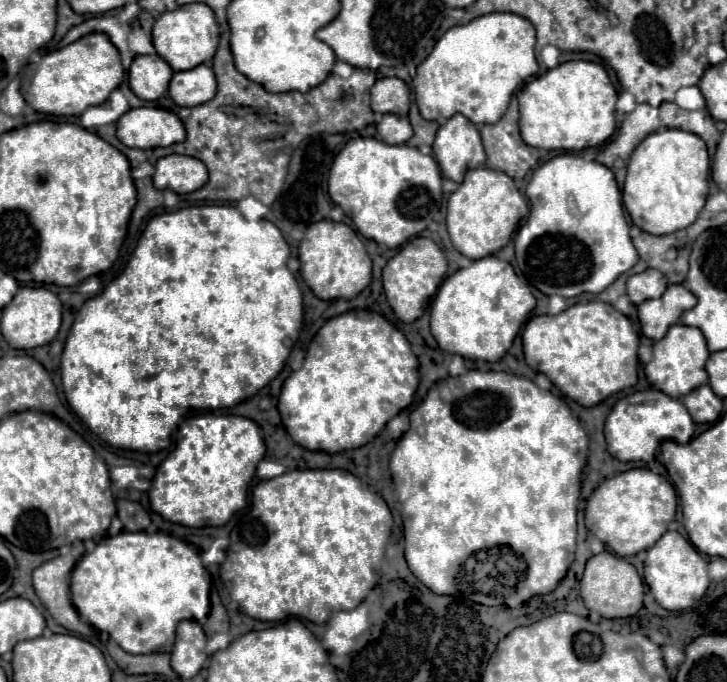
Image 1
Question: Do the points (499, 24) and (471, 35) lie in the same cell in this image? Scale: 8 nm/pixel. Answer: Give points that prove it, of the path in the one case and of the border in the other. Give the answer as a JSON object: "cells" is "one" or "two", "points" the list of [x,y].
{"cells":"one","points":[[485,31]]}

